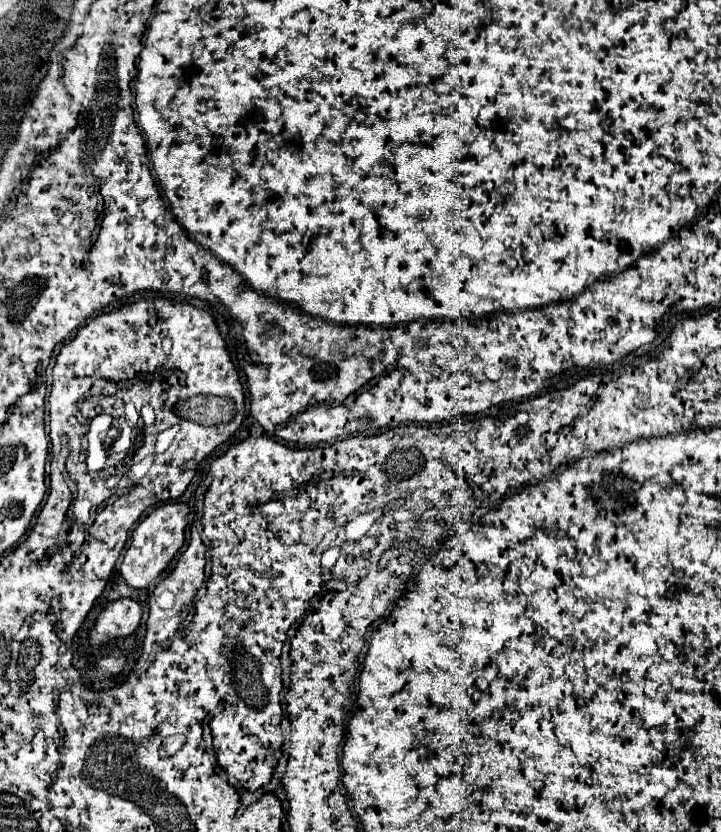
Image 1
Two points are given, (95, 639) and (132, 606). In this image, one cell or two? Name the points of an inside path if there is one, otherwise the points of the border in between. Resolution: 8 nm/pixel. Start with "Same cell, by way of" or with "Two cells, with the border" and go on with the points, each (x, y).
Same cell, by way of (108, 620), (130, 619)

